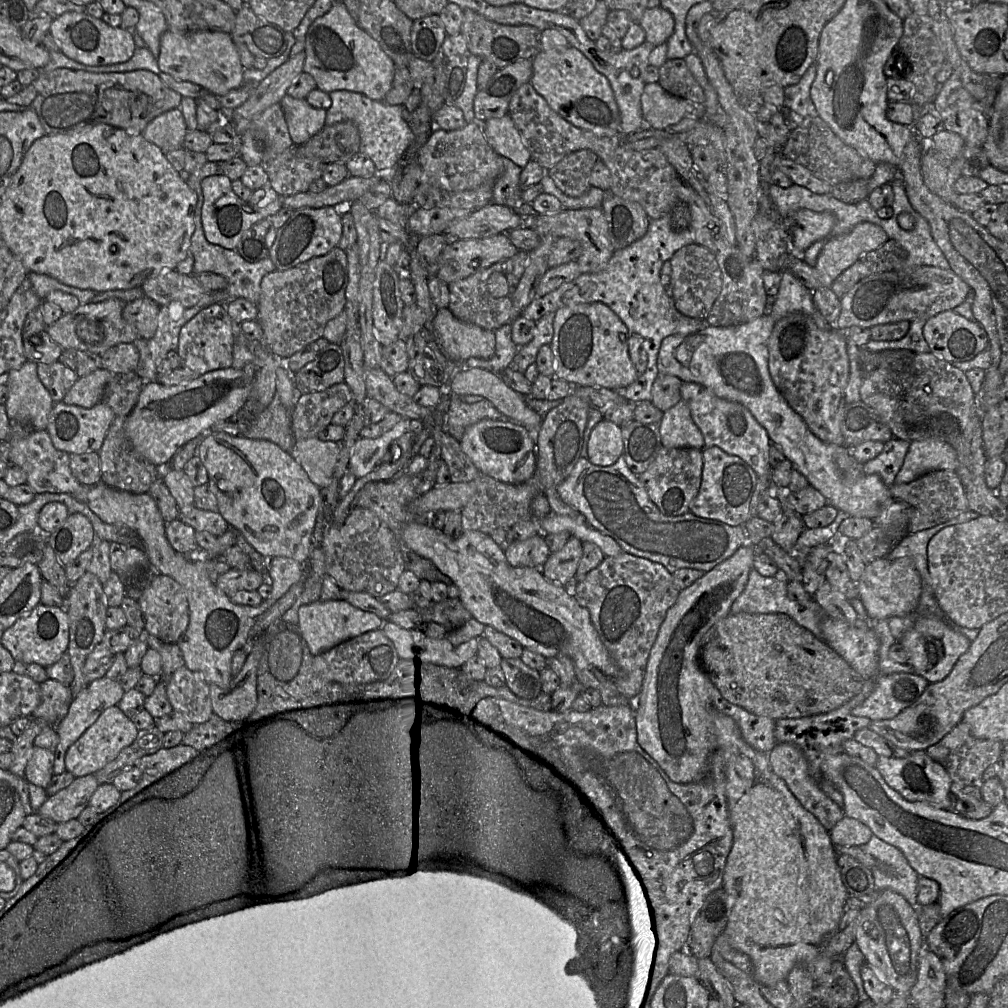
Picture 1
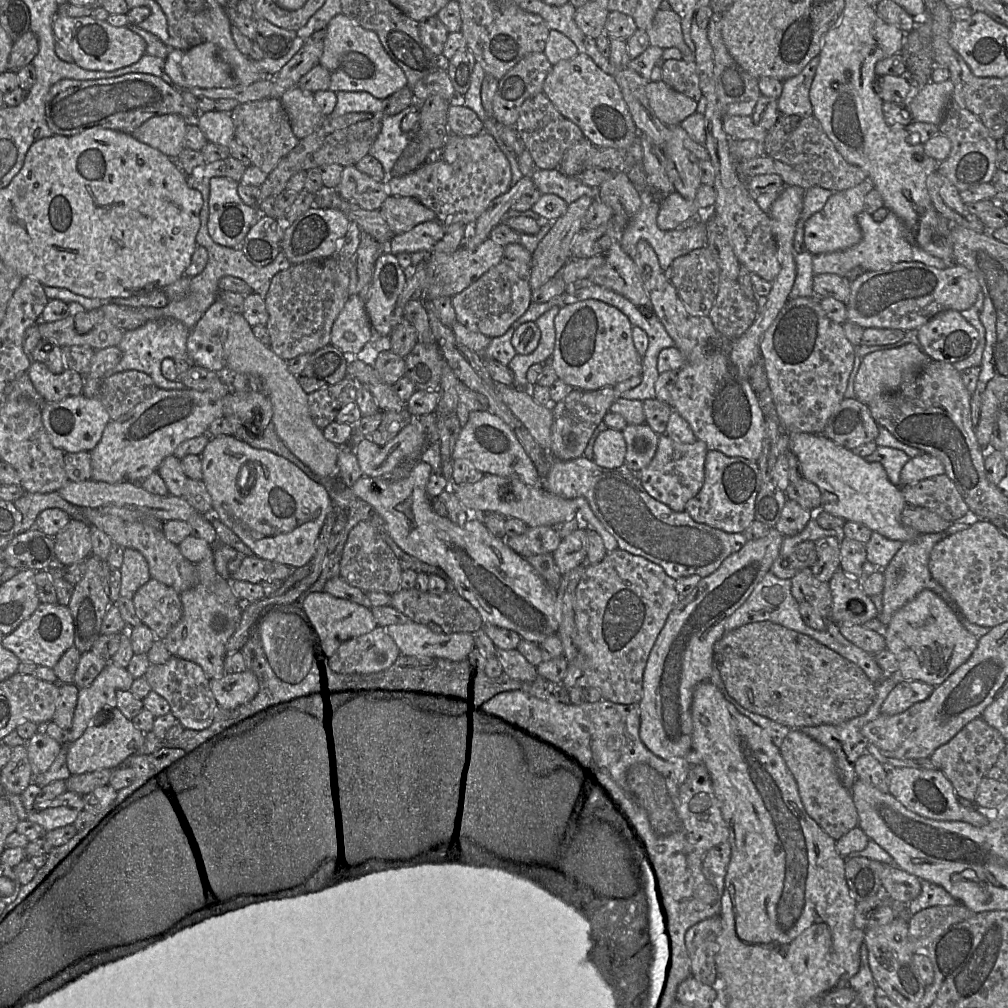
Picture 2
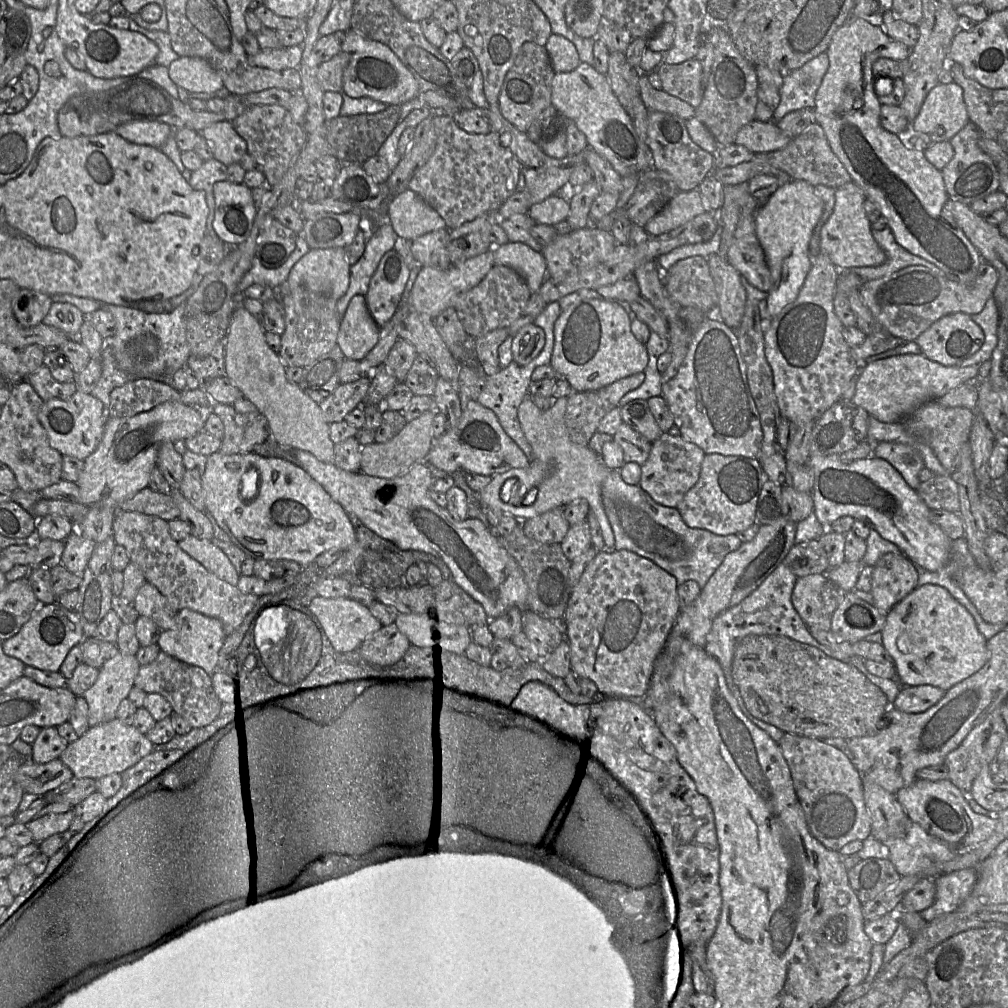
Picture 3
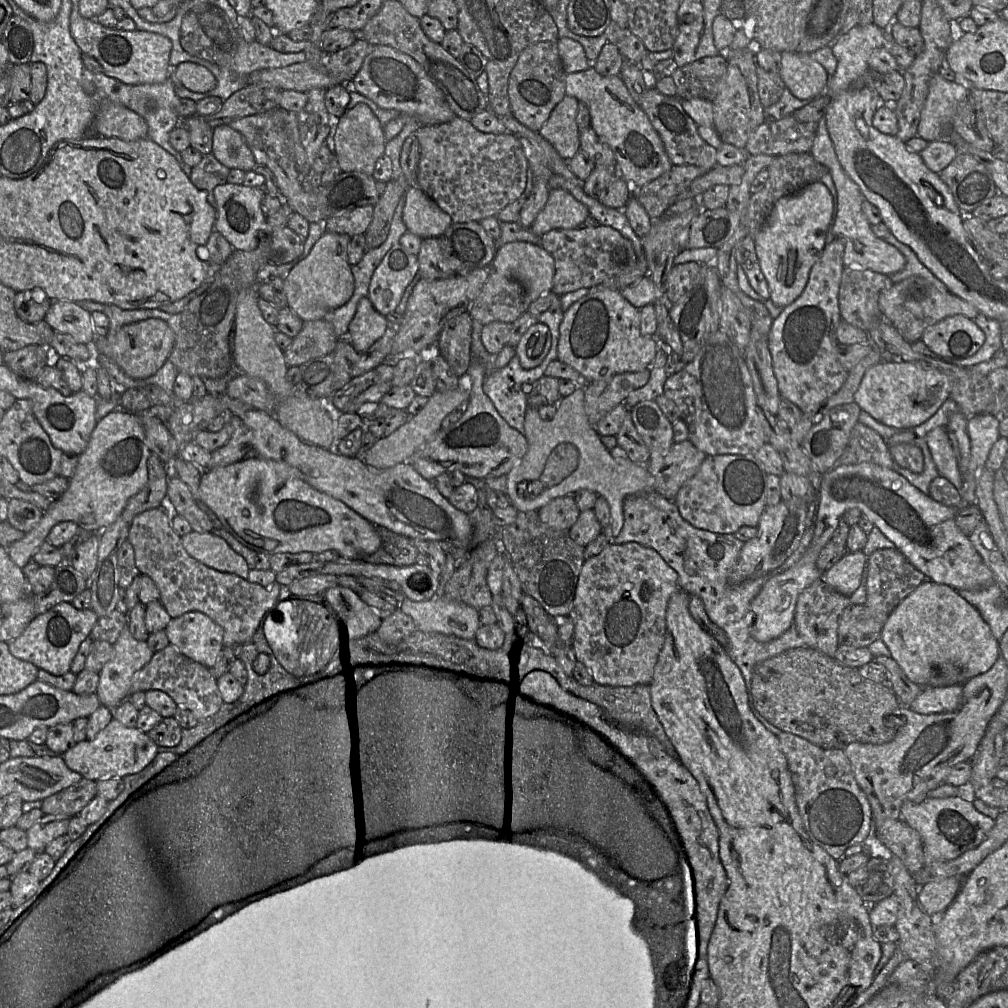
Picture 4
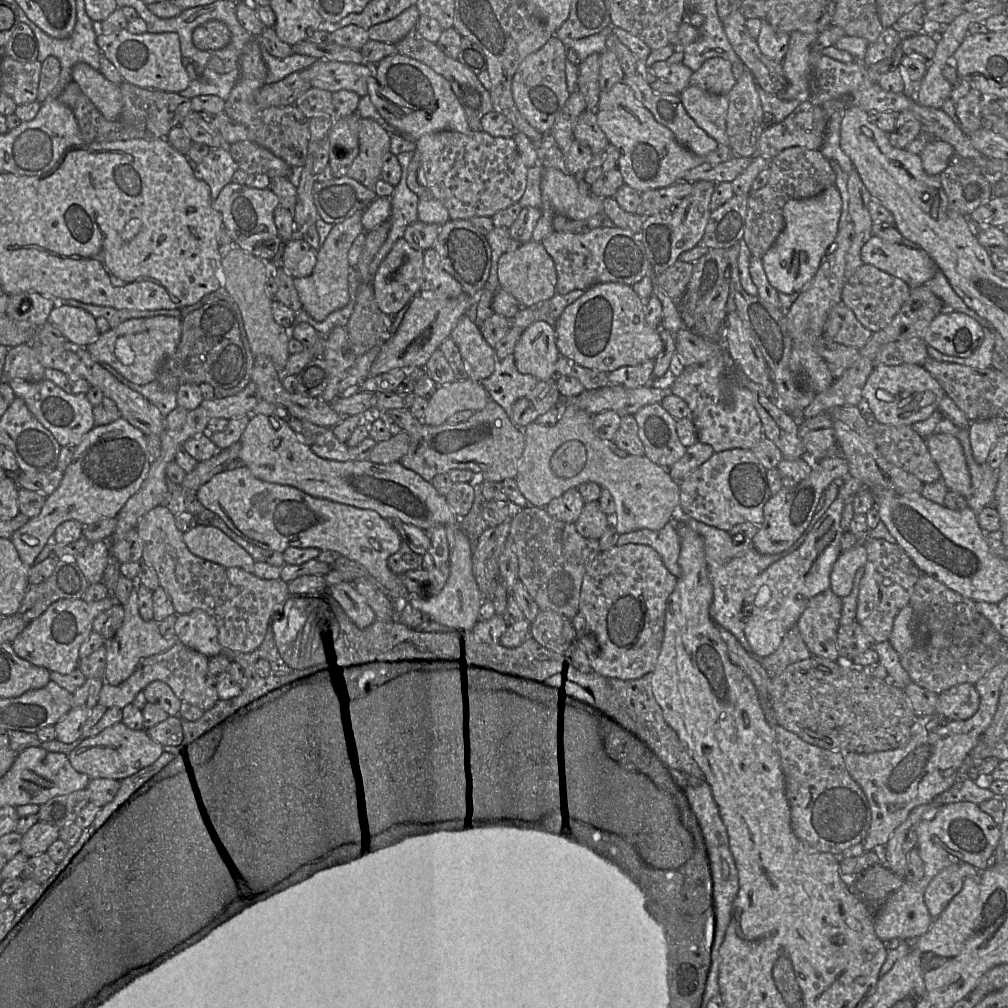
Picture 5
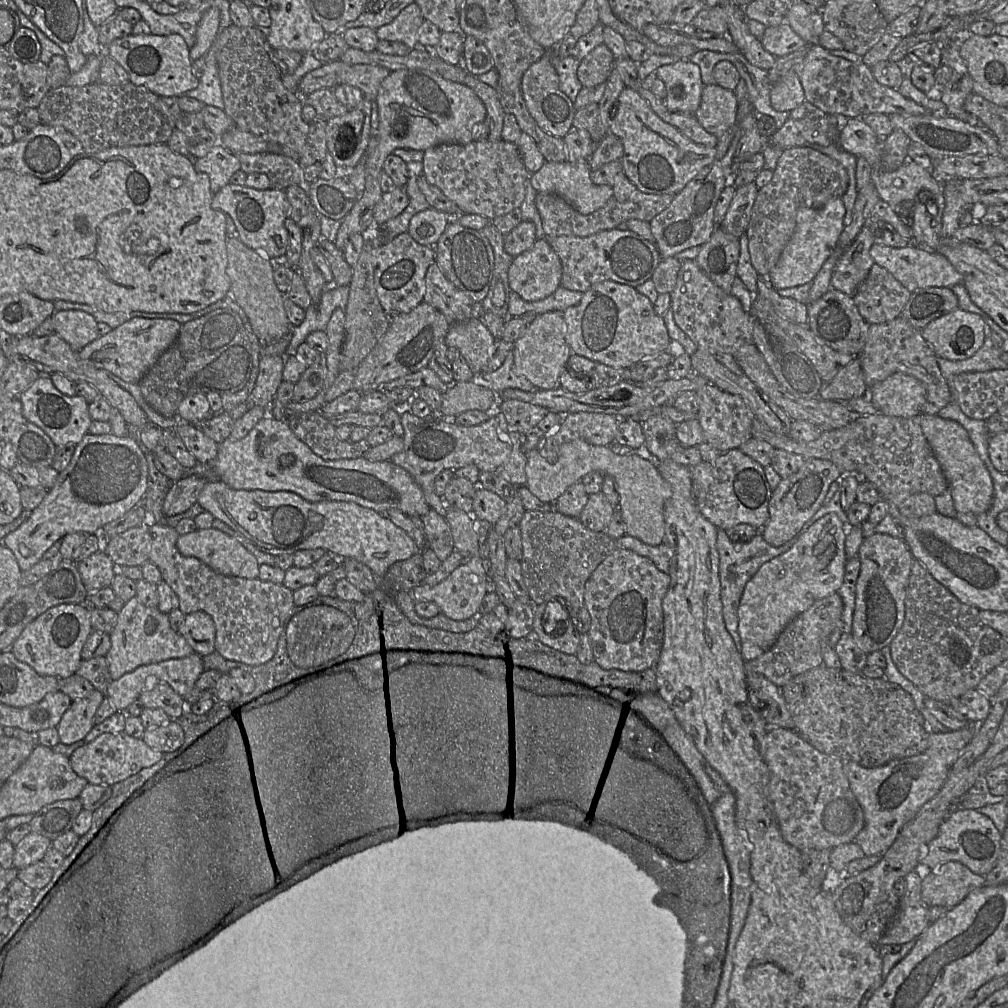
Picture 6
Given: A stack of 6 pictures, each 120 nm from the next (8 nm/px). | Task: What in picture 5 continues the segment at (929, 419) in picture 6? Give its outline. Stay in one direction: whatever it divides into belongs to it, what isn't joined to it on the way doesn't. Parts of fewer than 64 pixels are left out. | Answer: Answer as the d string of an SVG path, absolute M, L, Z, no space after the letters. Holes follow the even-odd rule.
M933 433L926 445L948 490L964 498L971 496L971 476L960 441L951 434Z

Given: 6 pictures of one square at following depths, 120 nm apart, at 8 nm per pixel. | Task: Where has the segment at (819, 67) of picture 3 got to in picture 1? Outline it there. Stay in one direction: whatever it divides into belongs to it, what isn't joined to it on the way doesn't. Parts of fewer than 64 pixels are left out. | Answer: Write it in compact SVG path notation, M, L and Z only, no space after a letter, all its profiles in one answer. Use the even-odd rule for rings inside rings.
M811 64L800 80L784 87L783 105L802 117L817 116L816 108L810 97L810 88L816 76L816 64Z

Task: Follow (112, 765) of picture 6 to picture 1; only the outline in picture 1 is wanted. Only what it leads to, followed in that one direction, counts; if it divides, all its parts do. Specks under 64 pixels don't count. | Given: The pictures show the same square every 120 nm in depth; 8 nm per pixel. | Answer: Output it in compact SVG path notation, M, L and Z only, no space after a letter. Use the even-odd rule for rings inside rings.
M111 706L103 711L99 718L76 740L65 755L66 771L75 778L95 774L114 760L122 749L129 746L137 737L138 729L122 710Z

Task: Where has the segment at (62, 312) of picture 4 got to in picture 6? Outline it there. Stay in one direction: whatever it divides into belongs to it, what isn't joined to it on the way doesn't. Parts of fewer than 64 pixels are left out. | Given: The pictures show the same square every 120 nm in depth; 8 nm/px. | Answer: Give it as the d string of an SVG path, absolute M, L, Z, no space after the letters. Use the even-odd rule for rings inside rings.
M60 310L52 315L55 333L75 351L99 337L95 318L81 310Z

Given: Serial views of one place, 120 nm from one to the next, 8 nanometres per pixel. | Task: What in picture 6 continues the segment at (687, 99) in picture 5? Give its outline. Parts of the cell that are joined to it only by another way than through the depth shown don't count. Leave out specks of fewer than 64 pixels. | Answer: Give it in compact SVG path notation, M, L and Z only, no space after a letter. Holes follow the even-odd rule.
M716 84L704 85L694 116L707 132L719 139L736 122L737 106L734 91Z

